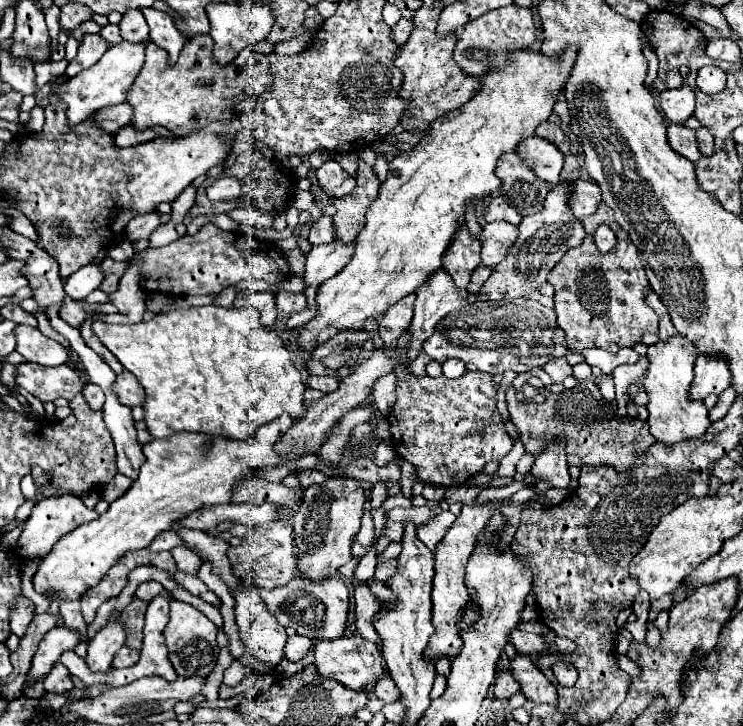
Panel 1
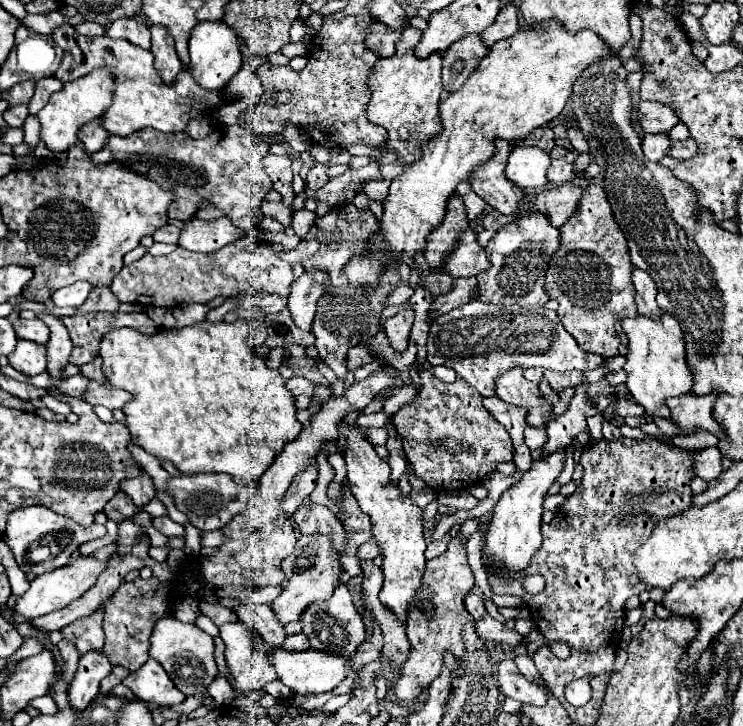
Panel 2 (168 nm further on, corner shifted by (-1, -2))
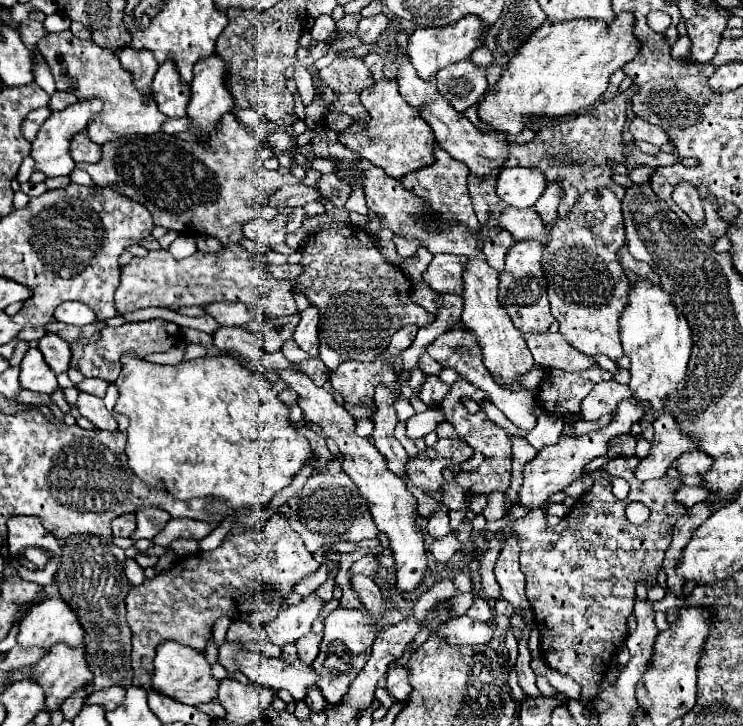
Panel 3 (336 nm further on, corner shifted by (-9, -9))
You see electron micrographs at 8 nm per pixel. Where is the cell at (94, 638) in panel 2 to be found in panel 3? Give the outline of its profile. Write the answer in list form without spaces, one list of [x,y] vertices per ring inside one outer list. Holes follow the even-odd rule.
[[[56,644],[32,670],[16,674],[16,680],[28,678],[28,674],[36,674],[40,678],[40,684],[48,694],[46,710],[60,706],[74,688],[92,682],[92,670],[88,670],[84,646],[72,648],[68,644]]]

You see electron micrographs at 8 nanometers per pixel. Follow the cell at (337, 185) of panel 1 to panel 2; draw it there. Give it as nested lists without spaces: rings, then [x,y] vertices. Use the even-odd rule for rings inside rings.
[[[322,163],[312,167],[310,173],[308,173],[308,179],[306,179],[306,187],[308,189],[320,189],[322,185],[326,185],[328,183],[328,173],[326,171],[328,171],[328,167],[322,165]]]

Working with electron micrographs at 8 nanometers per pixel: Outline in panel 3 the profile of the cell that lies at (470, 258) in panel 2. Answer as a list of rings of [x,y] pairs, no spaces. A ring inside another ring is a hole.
[[[436,254],[424,272],[424,282],[430,288],[436,288],[436,292],[460,294],[464,292],[462,274],[466,270],[466,262],[468,262],[468,256]]]

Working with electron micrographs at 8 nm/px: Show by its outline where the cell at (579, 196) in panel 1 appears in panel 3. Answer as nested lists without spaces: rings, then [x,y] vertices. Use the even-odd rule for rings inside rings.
[[[504,208],[498,216],[500,228],[506,228],[514,240],[542,240],[546,242],[552,224],[546,224],[534,208]]]

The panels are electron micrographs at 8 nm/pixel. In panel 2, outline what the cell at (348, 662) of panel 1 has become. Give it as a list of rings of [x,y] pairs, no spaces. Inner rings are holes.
[[[282,647],[272,649],[272,667],[276,669],[278,681],[282,681],[286,687],[290,687],[292,693],[298,695],[306,695],[306,693],[326,693],[332,691],[340,681],[344,681],[344,677],[350,671],[350,659],[344,655],[336,655],[336,653],[324,653],[324,651],[316,651],[316,649],[308,649],[308,651],[284,651]]]

